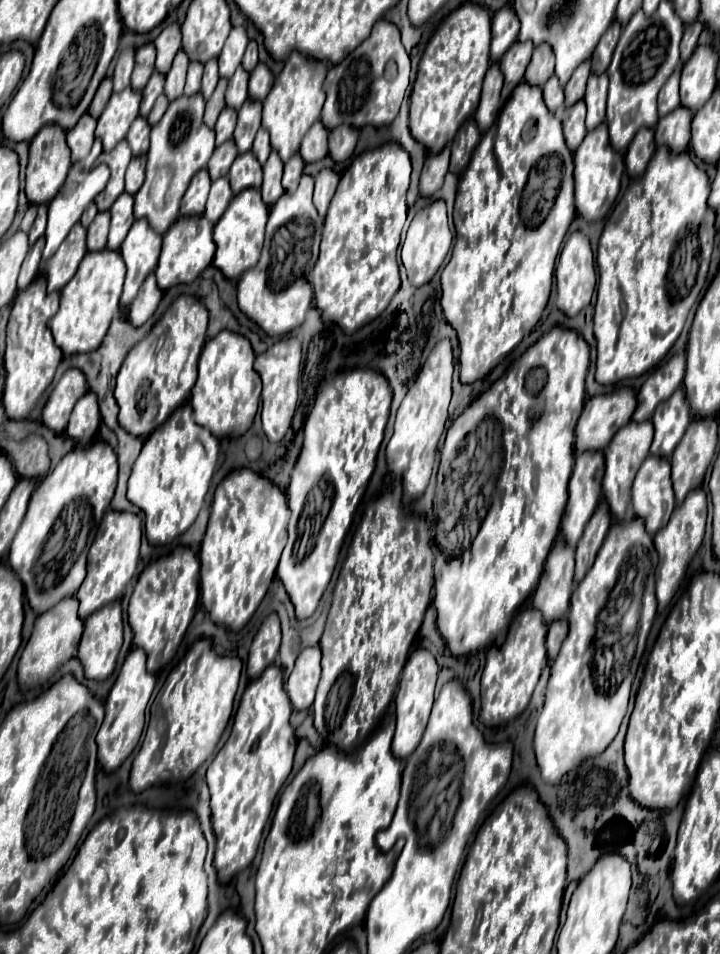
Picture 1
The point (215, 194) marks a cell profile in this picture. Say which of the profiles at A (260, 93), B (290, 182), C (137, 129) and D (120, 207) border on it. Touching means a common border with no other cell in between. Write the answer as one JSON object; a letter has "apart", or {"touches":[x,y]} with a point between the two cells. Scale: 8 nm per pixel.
{"A":"apart","B":"apart","C":"apart","D":"apart"}

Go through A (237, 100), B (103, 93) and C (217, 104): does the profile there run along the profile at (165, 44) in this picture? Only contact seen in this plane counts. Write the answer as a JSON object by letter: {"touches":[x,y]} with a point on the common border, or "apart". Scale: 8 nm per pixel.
{"A":"apart","B":"apart","C":"apart"}

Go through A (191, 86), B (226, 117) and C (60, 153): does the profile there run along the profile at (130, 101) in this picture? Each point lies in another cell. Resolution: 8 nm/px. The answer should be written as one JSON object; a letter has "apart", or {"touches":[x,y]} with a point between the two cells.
{"A":"apart","B":"apart","C":"apart"}

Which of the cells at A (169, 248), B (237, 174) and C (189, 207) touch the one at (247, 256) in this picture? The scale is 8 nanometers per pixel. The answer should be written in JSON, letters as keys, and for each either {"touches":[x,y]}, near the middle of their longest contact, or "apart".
{"A":{"touches":[214,242]},"B":{"touches":[247,187]},"C":"apart"}

